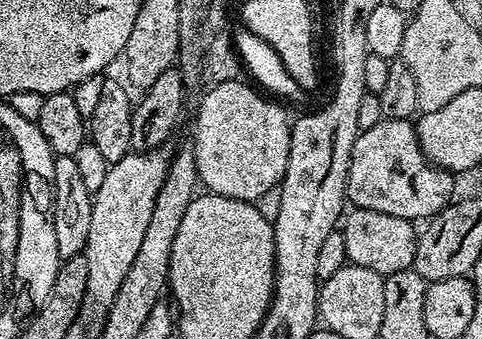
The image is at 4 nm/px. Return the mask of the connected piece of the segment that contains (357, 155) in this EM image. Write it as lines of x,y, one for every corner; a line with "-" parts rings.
383,118
373,125
373,129
360,131
357,141
353,141
347,203
351,207
377,209
377,213
389,213
393,217
427,221
452,202
455,179
452,172
434,166
423,154
411,119

